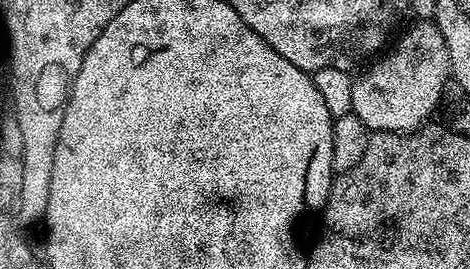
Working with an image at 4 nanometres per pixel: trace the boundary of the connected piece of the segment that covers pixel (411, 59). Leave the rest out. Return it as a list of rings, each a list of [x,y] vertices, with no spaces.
[[[429,18],[413,23],[417,24],[402,34],[401,41],[393,49],[390,47],[374,68],[353,81],[352,115],[358,116],[373,132],[416,132],[436,108],[438,111],[450,83],[449,55],[439,26]]]

